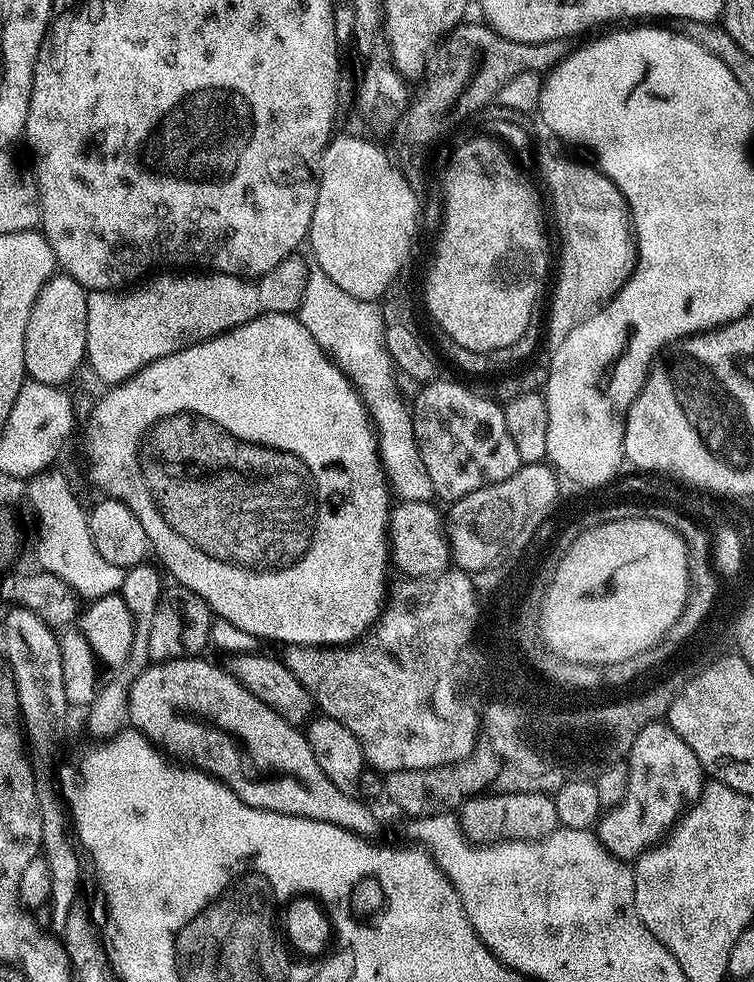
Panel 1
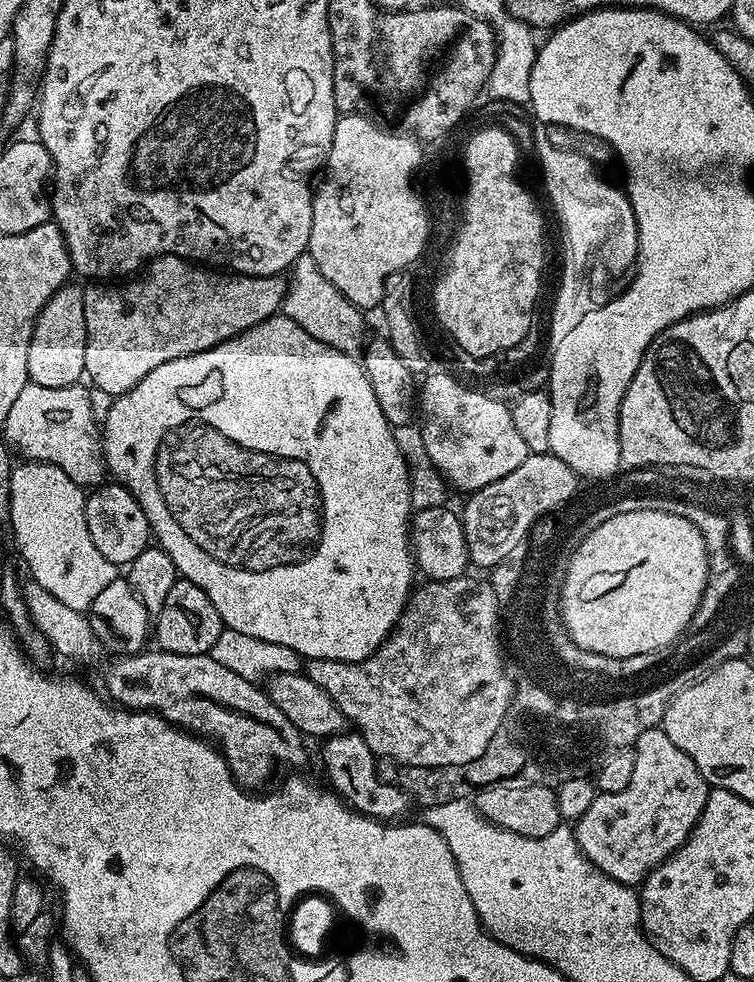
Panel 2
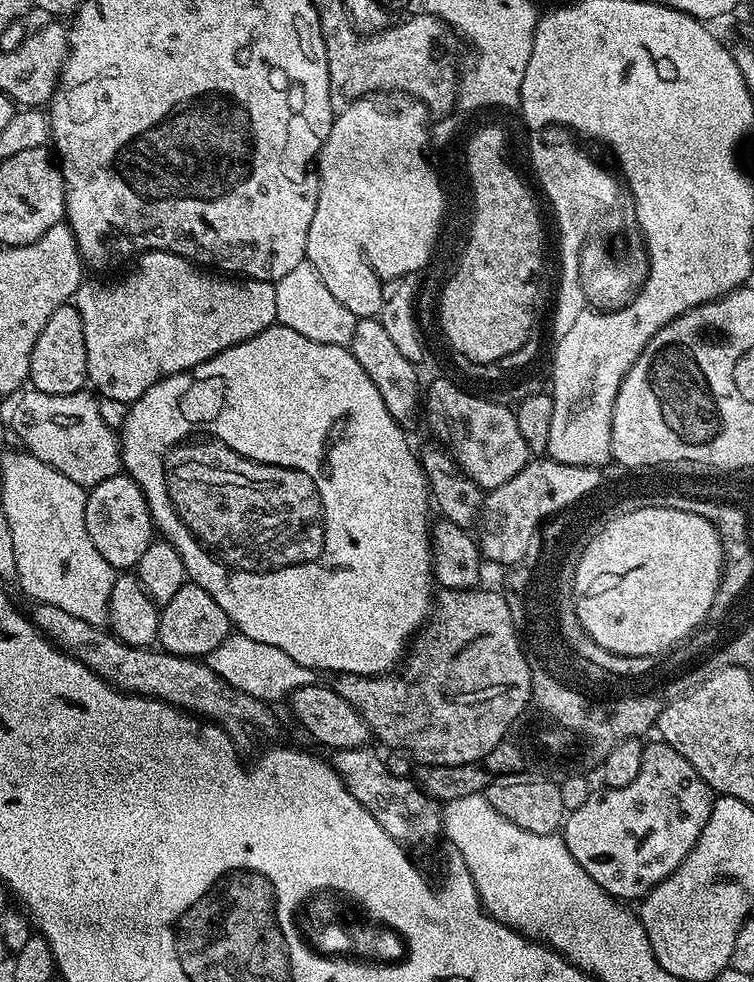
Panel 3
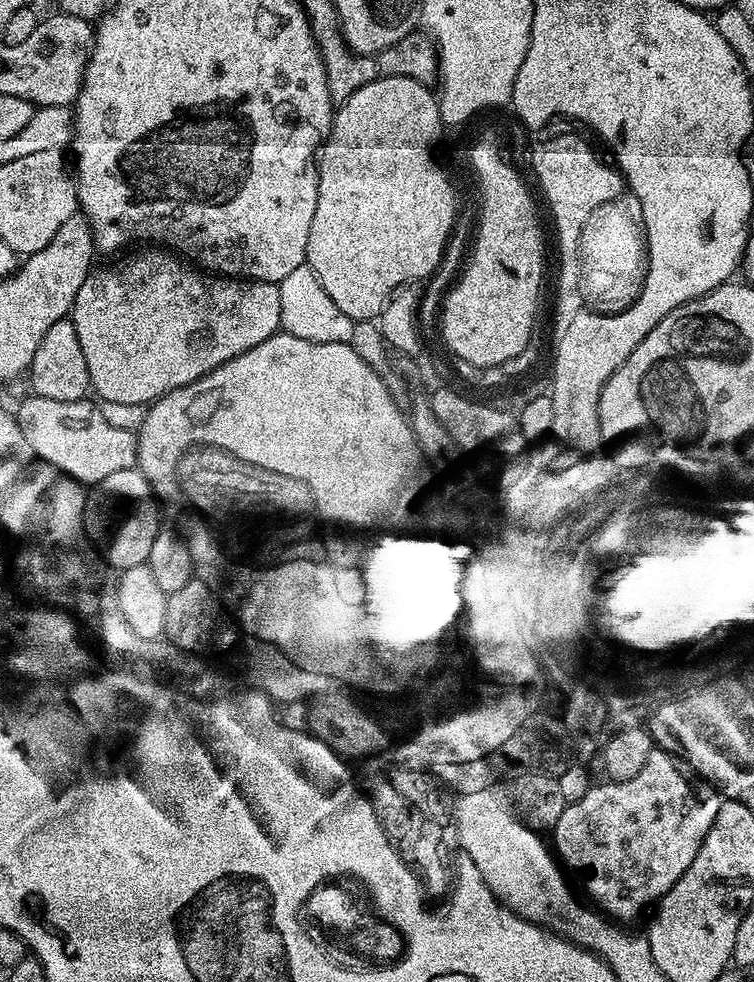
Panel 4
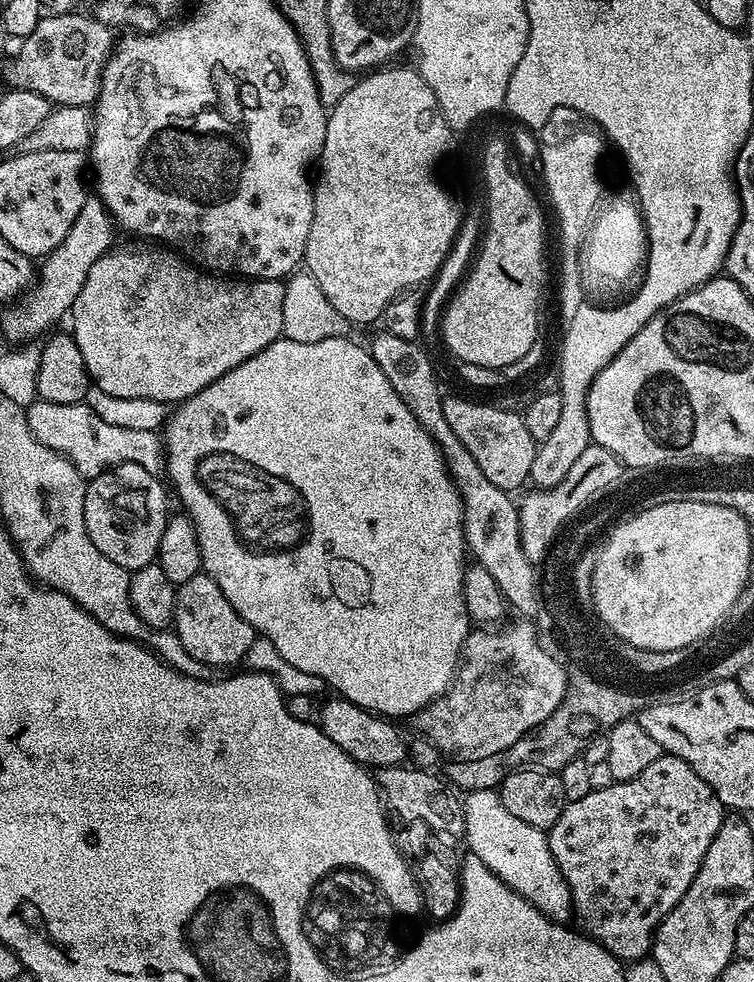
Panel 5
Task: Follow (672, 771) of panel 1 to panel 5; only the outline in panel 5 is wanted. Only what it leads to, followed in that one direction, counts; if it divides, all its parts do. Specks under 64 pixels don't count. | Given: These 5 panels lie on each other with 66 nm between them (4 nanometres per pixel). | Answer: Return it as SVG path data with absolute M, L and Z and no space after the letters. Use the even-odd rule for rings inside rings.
M667 754L660 756L658 762L650 762L650 766L646 766L646 770L642 770L642 774L638 774L634 778L608 782L605 788L593 787L592 792L586 794L586 798L567 801L558 822L554 822L554 826L547 829L546 835L550 854L572 895L575 919L577 921L580 919L584 923L583 931L593 940L599 940L602 947L621 962L645 959L652 951L652 938L656 935L656 927L664 921L666 914L678 904L682 894L686 894L686 890L690 890L690 882L694 882L694 874L698 874L698 870L702 866L702 858L706 858L706 850L710 850L710 842L714 842L714 834L718 834L725 819L726 809L714 794L714 790L710 790L710 786L706 782L702 782L702 778L698 778L698 774L694 774L694 770L686 762L682 762L682 758Z

